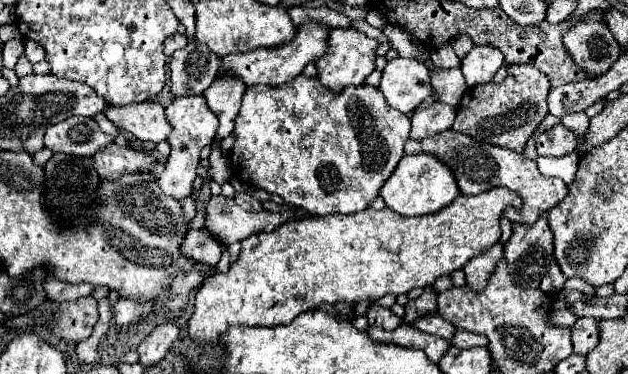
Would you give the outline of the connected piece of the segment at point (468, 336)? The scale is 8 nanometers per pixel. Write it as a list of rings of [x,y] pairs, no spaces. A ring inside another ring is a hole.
[[[457,329],[455,337],[451,337],[451,345],[459,347],[459,349],[469,349],[469,347],[487,347],[487,337],[471,333],[471,331],[463,331]]]

